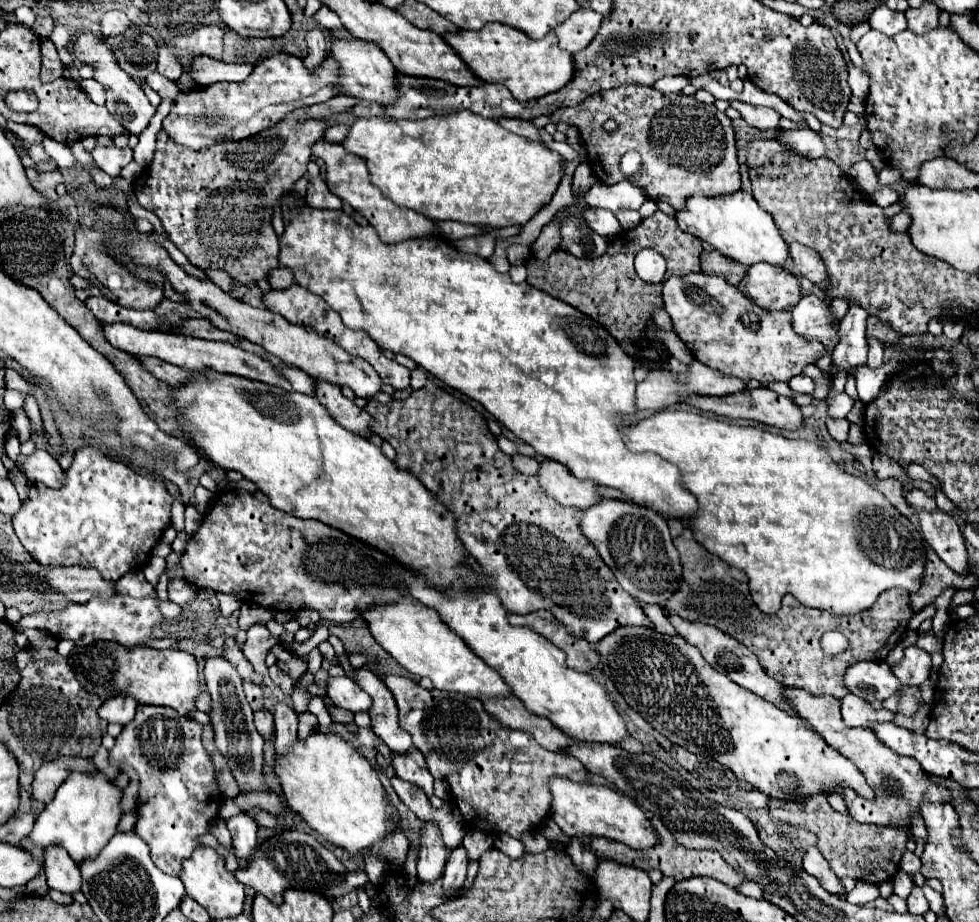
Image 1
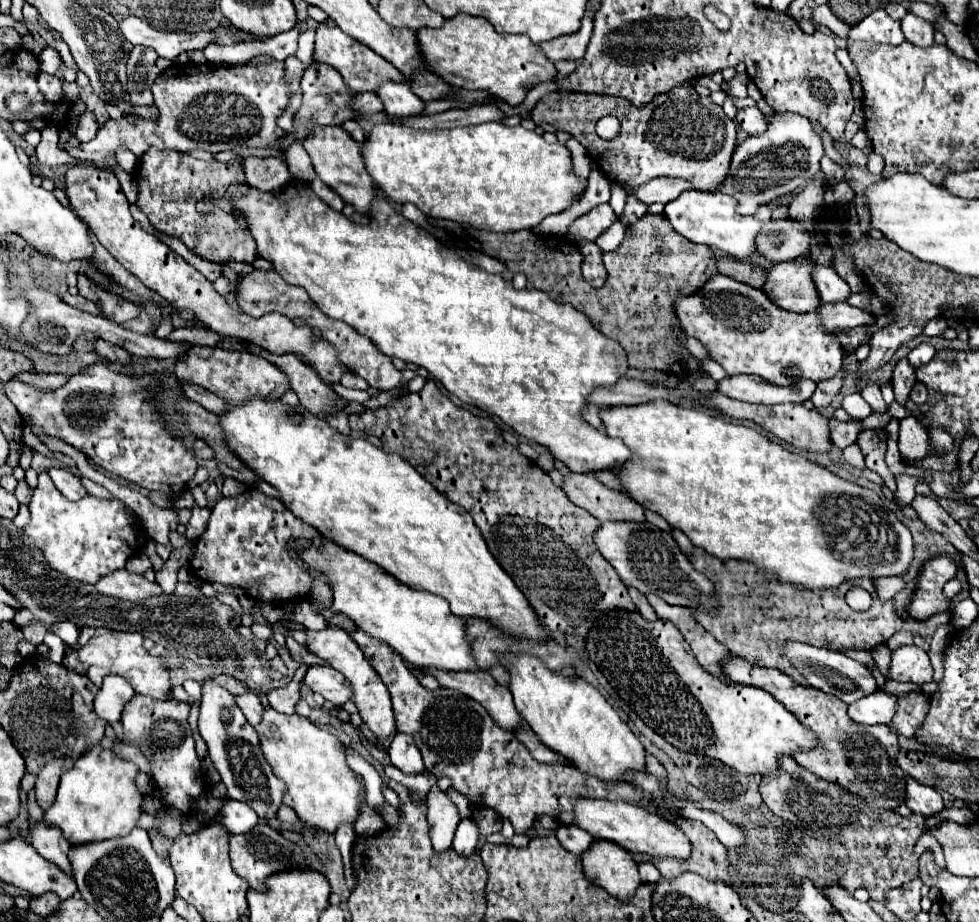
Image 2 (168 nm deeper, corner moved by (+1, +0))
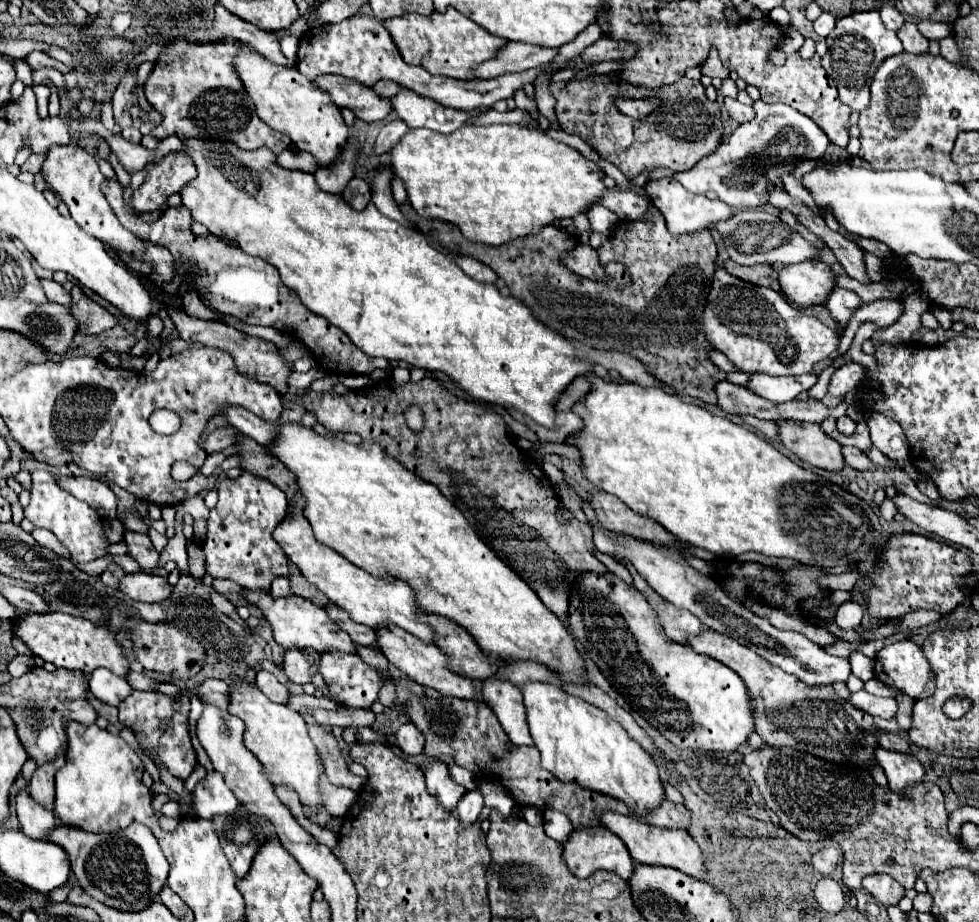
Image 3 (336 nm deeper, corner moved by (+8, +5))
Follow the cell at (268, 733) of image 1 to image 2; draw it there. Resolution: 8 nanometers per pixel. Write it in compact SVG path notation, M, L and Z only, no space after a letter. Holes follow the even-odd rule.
M243 693L243 695L235 695L235 703L239 705L239 709L243 711L243 715L247 717L247 721L255 727L261 721L263 715L263 705L259 701L259 697L255 693Z

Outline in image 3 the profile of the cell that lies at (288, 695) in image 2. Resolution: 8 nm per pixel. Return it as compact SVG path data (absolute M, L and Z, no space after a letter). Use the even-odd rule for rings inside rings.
M264 670L258 672L258 674L256 674L256 686L258 686L260 692L262 692L266 698L270 698L272 702L288 704L288 700L290 700L288 688L286 688L284 684L280 684L280 682L276 680L276 676L270 674L270 672L264 672Z

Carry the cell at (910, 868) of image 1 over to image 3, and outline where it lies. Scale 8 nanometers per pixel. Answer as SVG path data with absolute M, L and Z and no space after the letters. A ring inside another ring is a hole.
M872 874L862 880L862 886L882 904L882 906L898 906L898 902L904 898L904 888L892 880L888 874Z

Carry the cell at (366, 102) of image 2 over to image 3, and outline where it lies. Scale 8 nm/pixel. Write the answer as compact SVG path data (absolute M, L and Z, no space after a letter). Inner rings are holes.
M378 80L378 82L372 86L372 90L374 90L378 96L382 96L382 98L390 98L390 96L394 96L394 94L400 90L400 84L396 84L396 82L392 82L392 80Z

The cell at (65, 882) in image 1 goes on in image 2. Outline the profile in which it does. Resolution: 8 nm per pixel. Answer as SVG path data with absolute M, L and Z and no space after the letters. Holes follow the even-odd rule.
M37 821L31 823L29 833L31 833L31 845L39 851L39 855L55 863L67 875L71 875L71 863L67 859L67 851L71 843L63 837L63 831L47 825L45 821Z

